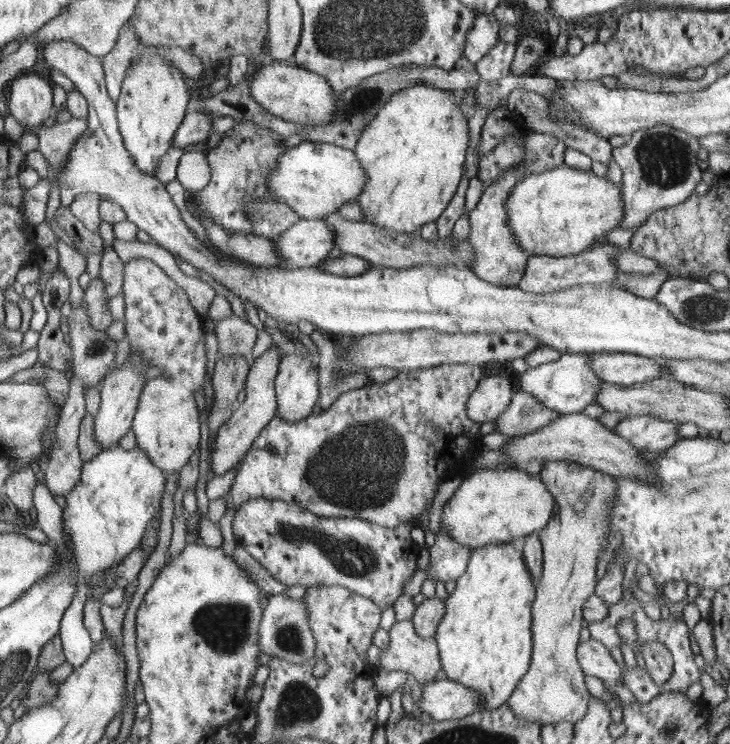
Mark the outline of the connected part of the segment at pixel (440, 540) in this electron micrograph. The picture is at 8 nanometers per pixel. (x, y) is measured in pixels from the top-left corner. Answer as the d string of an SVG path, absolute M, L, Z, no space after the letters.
M440 528L436 533L435 544L430 548L430 568L426 568L427 579L433 582L448 582L448 580L459 579L467 570L467 564L471 558L470 546L458 544L456 540L452 540L452 536L446 536L446 530Z

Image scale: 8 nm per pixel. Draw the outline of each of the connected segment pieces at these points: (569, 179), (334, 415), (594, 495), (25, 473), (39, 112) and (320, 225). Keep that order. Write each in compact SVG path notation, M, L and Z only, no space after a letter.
M562 165L540 173L524 175L524 179L512 187L510 198L506 203L507 220L515 232L515 240L519 247L524 248L534 256L566 257L578 255L588 250L595 241L603 239L607 232L615 231L622 224L623 216L626 215L623 204L621 184L612 184L608 176L599 177L590 171L582 172Z
M446 363L436 365L435 367L406 371L400 370L398 376L391 381L382 384L366 385L356 390L348 390L338 397L338 400L322 410L317 415L307 416L300 422L283 421L280 417L274 417L266 427L264 427L248 452L243 456L241 462L237 465L238 472L232 483L230 491L226 497L226 506L230 508L240 508L240 504L256 498L270 498L284 501L291 501L301 505L304 509L315 513L318 516L332 516L332 518L361 518L372 521L373 523L384 525L384 527L396 527L408 519L414 522L420 522L424 510L430 512L432 504L437 494L442 480L454 476L466 477L467 462L474 459L479 454L479 442L483 436L479 432L480 422L472 420L468 413L468 402L471 400L472 391L479 386L482 378L482 366L468 363Z
M570 460L546 461L538 476L554 494L559 511L551 522L538 532L543 544L543 578L536 583L537 598L532 622L534 654L530 670L522 678L519 687L512 692L511 699L506 704L520 721L540 725L565 721L574 725L587 716L591 700L594 699L586 686L583 668L580 668L578 646L584 622L583 606L588 598L595 594L598 582L596 579L598 555L604 552L608 535L612 530L612 503L616 503L620 486L607 473Z
M20 467L20 470L7 480L3 491L18 510L29 511L34 507L36 480L32 467Z
M18 76L16 79L11 81L8 85L8 99L7 99L8 110L10 114L14 116L19 124L22 125L40 125L43 124L50 116L50 113L55 111L53 102L53 88L50 84L38 76Z
M300 219L274 242L276 252L280 252L279 256L288 269L317 267L336 247L335 233L320 219Z

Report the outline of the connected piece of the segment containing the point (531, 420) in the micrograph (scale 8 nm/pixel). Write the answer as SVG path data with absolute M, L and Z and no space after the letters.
M528 392L515 394L516 400L512 400L512 408L493 420L496 433L508 437L526 435L562 415L548 406L542 406L540 400L536 400L536 396L530 396Z

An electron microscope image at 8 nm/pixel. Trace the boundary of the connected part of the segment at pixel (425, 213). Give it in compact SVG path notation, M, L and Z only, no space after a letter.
M416 85L410 88L398 90L396 94L378 111L378 114L366 125L362 131L356 148L353 150L363 165L364 172L368 174L368 184L364 187L362 196L356 201L357 206L362 210L363 218L367 223L378 226L382 229L392 230L394 233L416 234L426 224L438 221L442 212L448 207L452 201L454 192L458 189L458 184L462 180L462 170L464 170L464 154L468 148L468 122L462 114L462 110L458 108L458 104L454 104L450 90L440 88L432 88L432 86Z

